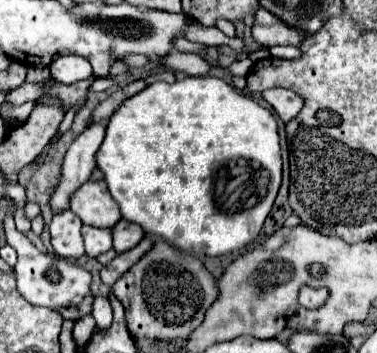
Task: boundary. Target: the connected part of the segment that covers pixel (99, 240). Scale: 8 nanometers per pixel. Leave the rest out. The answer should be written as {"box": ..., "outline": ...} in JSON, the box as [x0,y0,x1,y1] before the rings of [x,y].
{"box":[82,226,112,258],"outline":[[[82,226],[82,238],[86,244],[86,254],[92,258],[96,258],[98,254],[112,248],[112,230]]]}

